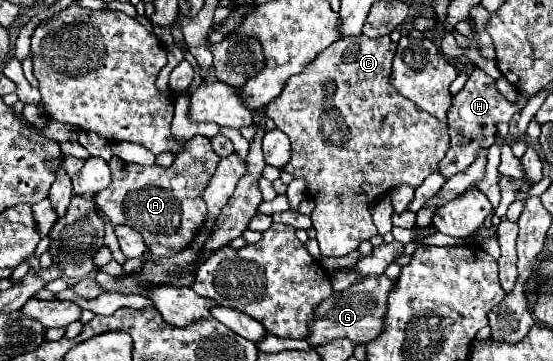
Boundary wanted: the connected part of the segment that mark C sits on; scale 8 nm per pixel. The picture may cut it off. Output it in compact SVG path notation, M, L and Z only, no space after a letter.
M361 34L341 38L327 50L319 52L301 74L291 76L283 94L267 104L267 116L291 140L291 160L283 170L295 178L303 178L311 192L309 196L315 202L311 220L323 256L347 256L363 240L375 236L377 228L369 212L371 202L401 184L417 188L427 174L439 168L439 162L449 150L447 126L419 110L391 86L389 72L395 50L397 44L393 44L389 36L367 38Z

